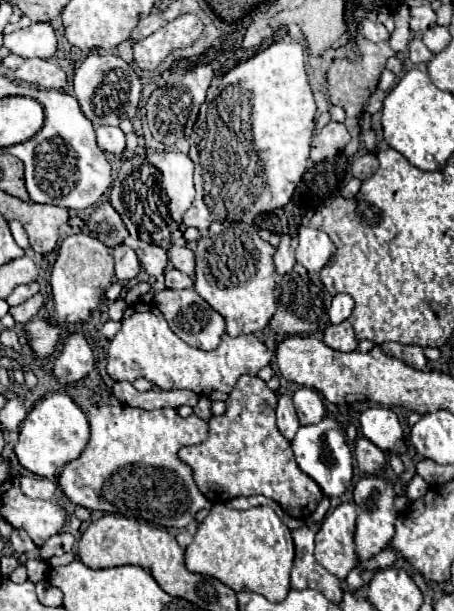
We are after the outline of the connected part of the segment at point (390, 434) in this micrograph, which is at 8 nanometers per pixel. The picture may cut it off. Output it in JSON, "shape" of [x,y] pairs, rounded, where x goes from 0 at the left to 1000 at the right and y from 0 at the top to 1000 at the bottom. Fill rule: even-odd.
{"shape":[[[815,666],[793,679],[793,702],[841,738],[868,735],[868,725],[885,718],[885,696],[877,679],[855,666]]]}

